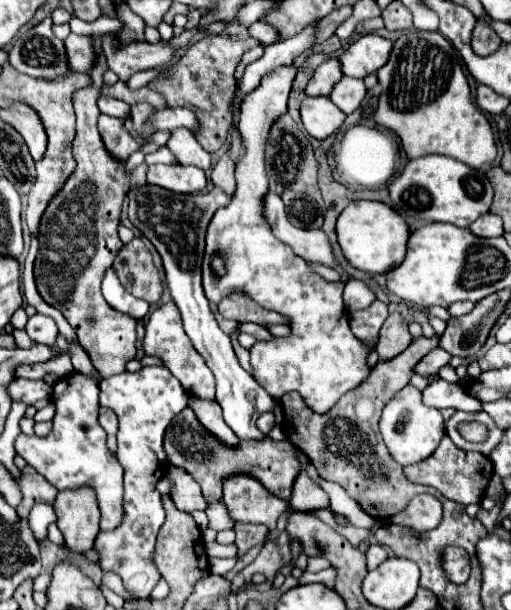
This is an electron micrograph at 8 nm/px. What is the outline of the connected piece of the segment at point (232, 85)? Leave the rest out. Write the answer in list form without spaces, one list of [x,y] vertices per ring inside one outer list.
[[[221,34],[205,36],[197,44],[193,44],[173,68],[163,70],[165,78],[157,78],[157,80],[149,82],[149,88],[157,90],[165,96],[167,106],[171,106],[171,108],[183,106],[197,114],[199,132],[195,136],[207,152],[217,152],[225,146],[227,132],[233,124],[231,100],[233,100],[233,92],[237,88],[233,74],[235,74],[235,68],[241,60],[243,52],[251,50],[257,44],[259,42],[255,38],[237,40],[237,38],[221,36]]]

